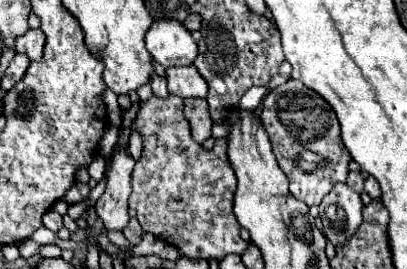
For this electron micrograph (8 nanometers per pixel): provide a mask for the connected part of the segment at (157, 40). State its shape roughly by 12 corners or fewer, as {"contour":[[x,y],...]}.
{"contour":[[155,20],[145,36],[149,54],[189,66],[197,42],[177,20]]}

